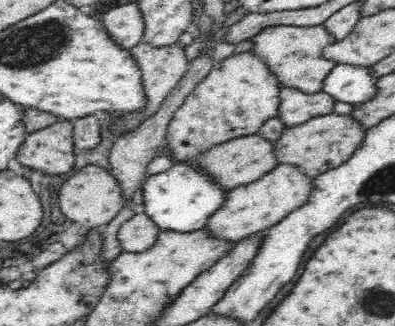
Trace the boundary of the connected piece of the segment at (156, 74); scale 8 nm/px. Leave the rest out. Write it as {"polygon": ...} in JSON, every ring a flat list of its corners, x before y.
{"polygon":[[141,42,137,46,130,48,132,56,134,56,137,65,139,65,139,69,141,69,143,88,145,89,148,101,146,102,144,111,125,113,121,116,121,119,116,124,116,128,120,130,118,136,131,131,133,126,137,126,137,122,131,120,143,120,143,118,155,114,159,110,161,103,166,99,168,92,172,91,178,85,178,82,183,78,185,72,187,72,188,66,190,66,184,48,185,46,180,45,178,42,162,47]]}

